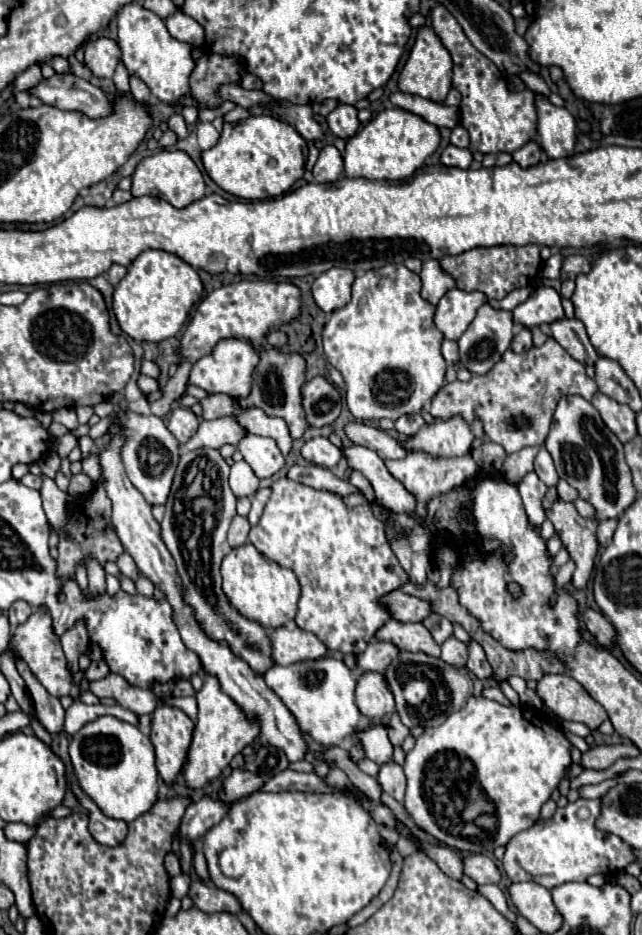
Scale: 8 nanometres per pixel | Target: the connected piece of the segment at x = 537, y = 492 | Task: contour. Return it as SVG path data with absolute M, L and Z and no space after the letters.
M534 471L526 473L526 477L518 483L518 491L524 501L524 509L528 513L528 519L532 525L542 525L546 519L546 511L542 507L542 499L546 495L546 485L536 477Z

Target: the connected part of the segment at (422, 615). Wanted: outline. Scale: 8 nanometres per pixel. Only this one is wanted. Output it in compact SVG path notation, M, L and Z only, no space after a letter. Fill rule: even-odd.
M396 589L396 593L388 593L388 597L384 597L384 605L392 609L392 619L400 623L420 623L430 615L430 605L426 601L406 595L400 589Z

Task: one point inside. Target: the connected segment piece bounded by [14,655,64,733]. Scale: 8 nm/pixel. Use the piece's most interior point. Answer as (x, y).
(50, 712)

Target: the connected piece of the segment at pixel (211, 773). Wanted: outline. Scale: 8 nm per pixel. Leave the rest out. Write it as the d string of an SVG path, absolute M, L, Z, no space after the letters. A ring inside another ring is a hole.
M204 677L202 689L196 693L198 717L192 733L192 743L186 753L186 763L182 767L184 785L190 789L202 789L212 779L218 779L222 771L230 765L232 757L238 755L246 745L252 745L258 739L258 723L246 721L242 709L220 691L216 677Z

